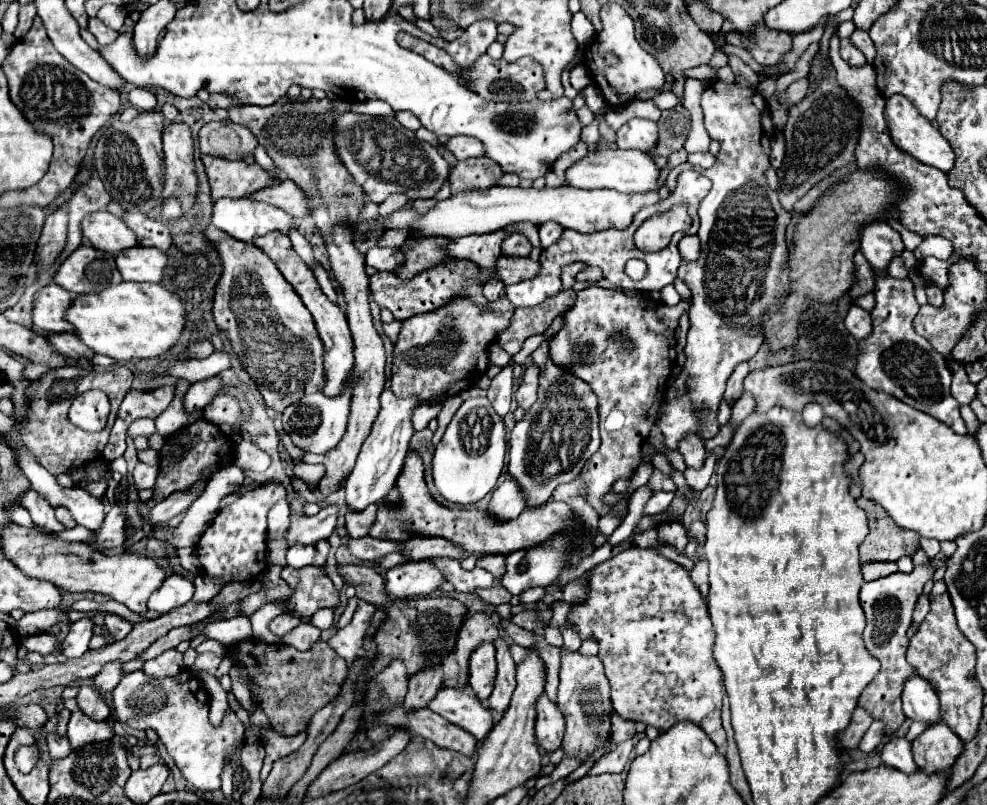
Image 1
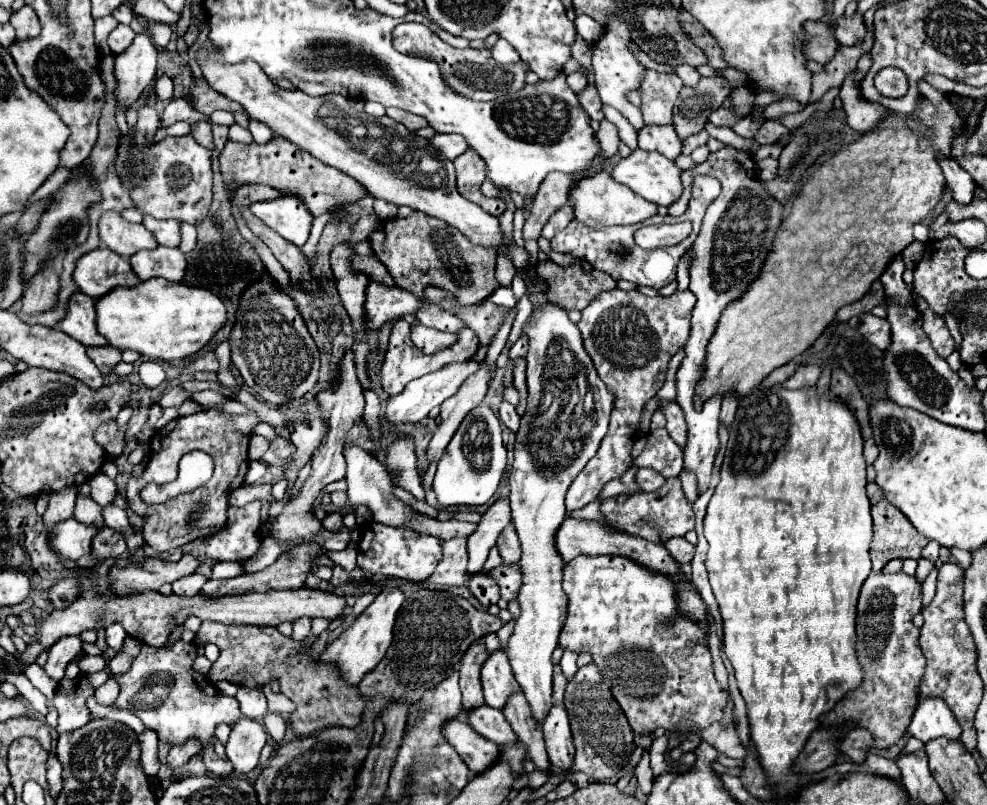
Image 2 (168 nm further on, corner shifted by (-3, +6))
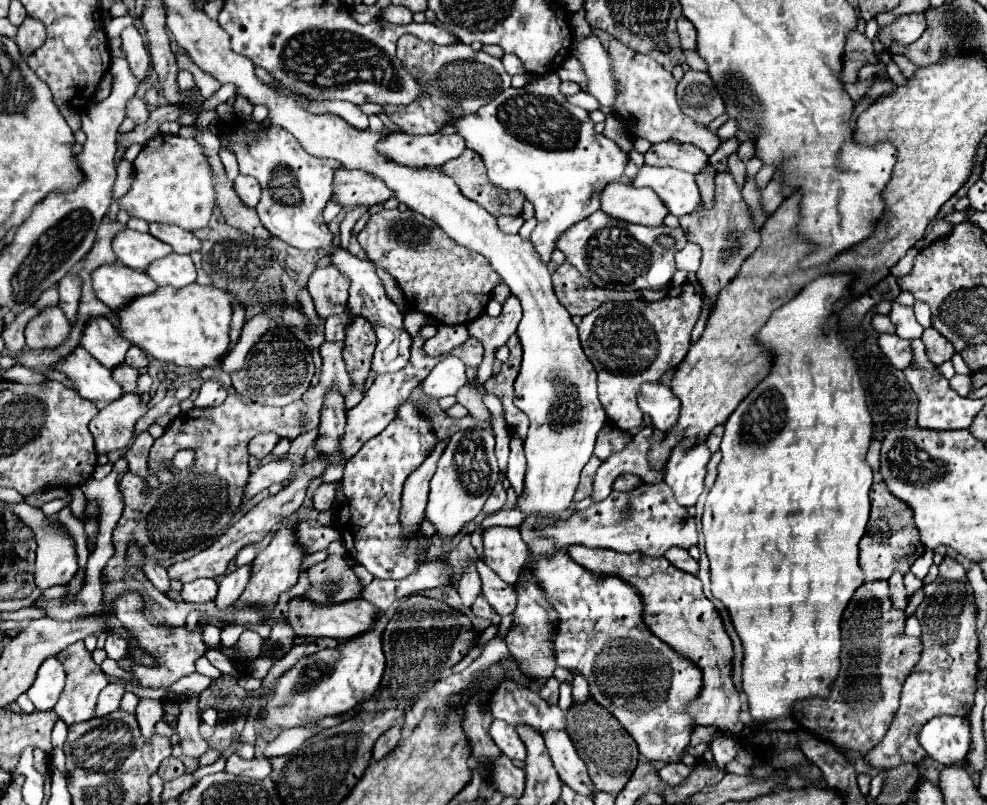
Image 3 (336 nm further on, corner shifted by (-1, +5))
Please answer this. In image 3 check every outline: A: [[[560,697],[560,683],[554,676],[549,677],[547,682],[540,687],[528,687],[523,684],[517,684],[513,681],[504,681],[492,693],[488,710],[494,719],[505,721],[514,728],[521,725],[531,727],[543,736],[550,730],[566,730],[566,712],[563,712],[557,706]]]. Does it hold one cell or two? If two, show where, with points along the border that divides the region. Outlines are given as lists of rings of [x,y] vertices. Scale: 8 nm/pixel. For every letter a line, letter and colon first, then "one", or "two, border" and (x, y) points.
A: two, border (537, 687), (538, 694), (543, 699), (549, 703), (556, 704)

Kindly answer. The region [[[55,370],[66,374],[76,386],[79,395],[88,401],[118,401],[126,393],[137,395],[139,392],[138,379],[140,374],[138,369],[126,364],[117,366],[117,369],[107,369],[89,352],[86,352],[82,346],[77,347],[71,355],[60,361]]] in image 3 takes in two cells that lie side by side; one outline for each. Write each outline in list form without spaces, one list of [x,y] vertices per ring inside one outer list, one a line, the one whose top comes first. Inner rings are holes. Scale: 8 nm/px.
[[[79,346],[65,357],[55,370],[64,373],[76,386],[79,395],[88,401],[118,401],[125,391],[114,381],[111,370]]]
[[[122,364],[121,366],[117,366],[117,369],[112,369],[111,374],[114,381],[117,381],[117,384],[121,385],[125,394],[138,394],[138,379],[140,377],[138,369]]]

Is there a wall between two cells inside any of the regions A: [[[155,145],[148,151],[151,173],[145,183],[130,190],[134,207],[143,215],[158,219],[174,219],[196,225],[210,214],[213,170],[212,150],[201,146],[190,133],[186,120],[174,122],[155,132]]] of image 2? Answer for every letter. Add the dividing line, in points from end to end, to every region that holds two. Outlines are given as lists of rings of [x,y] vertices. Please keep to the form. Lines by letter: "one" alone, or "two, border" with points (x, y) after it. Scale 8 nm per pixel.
A: two, border (189, 133), (176, 136), (168, 135), (155, 144)

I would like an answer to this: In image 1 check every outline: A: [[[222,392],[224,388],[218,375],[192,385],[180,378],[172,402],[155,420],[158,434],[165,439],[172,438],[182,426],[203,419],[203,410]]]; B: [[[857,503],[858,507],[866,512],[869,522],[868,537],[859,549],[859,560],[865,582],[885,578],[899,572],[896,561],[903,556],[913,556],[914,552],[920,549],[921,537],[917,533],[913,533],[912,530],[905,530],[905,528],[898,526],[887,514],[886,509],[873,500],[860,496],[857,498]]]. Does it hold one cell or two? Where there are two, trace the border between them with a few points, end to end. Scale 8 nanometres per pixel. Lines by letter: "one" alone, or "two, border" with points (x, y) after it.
A: two, border (190, 384), (182, 397), (182, 404), (188, 411), (202, 411)
B: two, border (895, 562), (868, 561), (861, 563)

